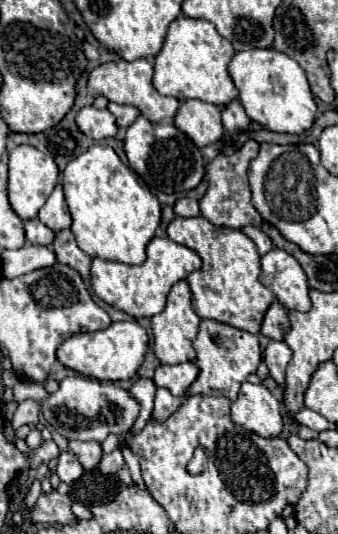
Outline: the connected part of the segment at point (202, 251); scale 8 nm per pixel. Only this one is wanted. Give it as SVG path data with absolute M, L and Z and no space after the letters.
M174 218L168 224L168 238L192 248L202 258L202 268L192 272L186 282L192 290L192 308L200 318L212 318L240 330L258 334L264 312L276 300L274 292L260 284L260 254L256 244L242 230L216 228L206 218Z

